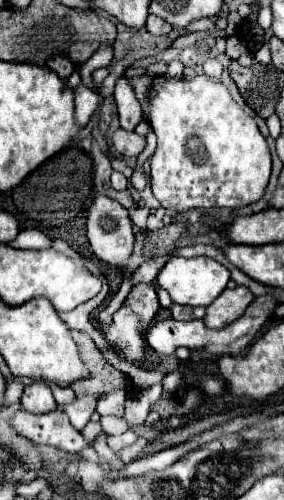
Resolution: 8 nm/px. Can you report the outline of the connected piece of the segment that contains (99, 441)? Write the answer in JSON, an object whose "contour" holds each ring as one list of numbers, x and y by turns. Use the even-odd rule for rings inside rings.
{"contour":[[100,434,100,436,96,438,96,442,94,442,94,450,96,450,98,458,110,466,110,470,124,470,124,468,126,468,126,464,106,446,106,438,104,438,102,434]]}

